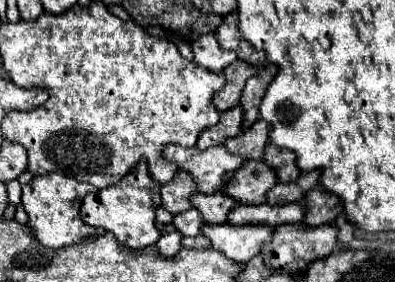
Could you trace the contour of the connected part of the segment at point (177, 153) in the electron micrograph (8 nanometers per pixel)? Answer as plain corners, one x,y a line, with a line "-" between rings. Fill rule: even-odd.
166,145
162,155
176,163
180,171
184,169
190,173
196,181
196,191
200,193
220,191
244,161
240,155
228,153
224,145
206,151
200,151
198,147
186,149
180,145

